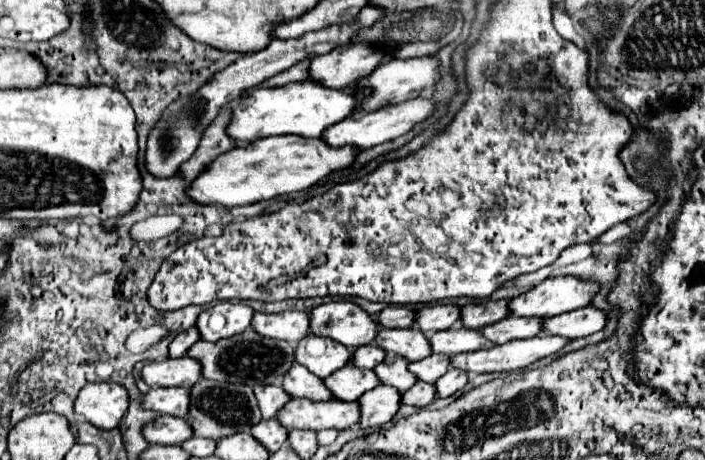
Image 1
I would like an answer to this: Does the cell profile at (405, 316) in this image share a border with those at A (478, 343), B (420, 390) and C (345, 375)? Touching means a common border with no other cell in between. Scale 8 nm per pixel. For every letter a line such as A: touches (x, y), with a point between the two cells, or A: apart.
A: apart
B: apart
C: apart

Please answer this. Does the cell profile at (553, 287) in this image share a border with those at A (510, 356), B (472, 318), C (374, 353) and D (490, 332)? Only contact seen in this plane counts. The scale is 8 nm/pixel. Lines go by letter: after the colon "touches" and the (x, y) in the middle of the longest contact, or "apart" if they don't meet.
A: apart
B: touches (507, 308)
C: apart
D: touches (525, 317)

